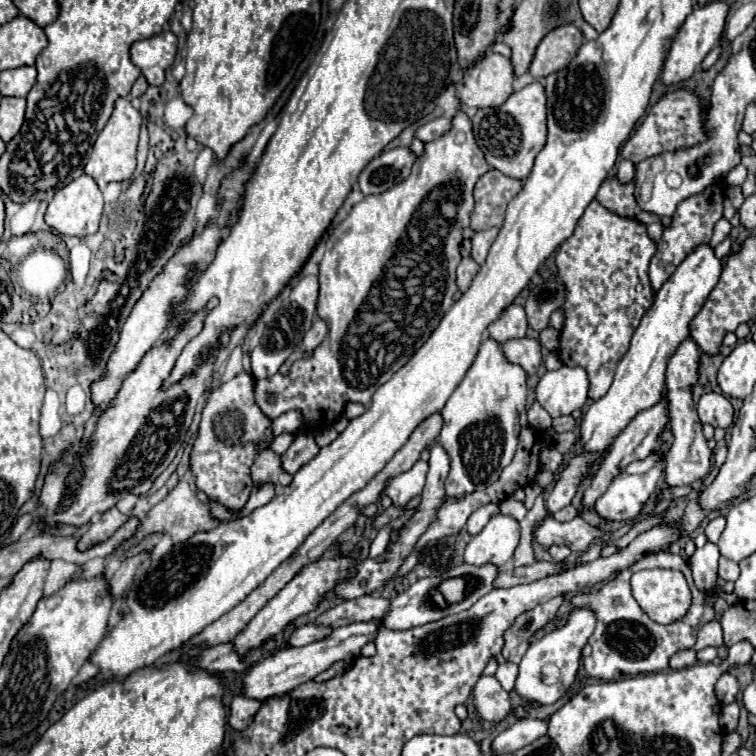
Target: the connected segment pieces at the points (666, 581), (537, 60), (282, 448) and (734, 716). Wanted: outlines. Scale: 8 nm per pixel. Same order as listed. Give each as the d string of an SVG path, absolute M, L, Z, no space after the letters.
M648 569L632 575L632 595L656 623L668 625L686 615L692 595L680 571Z
M562 25L552 29L538 45L530 65L534 79L544 79L554 71L564 69L584 43L582 31L576 25Z
M284 433L274 438L270 448L277 454L283 455L294 440L294 435Z
M730 703L730 705L724 705L722 707L722 715L720 715L720 725L726 733L734 731L738 727L738 717L740 717L740 707L738 703Z

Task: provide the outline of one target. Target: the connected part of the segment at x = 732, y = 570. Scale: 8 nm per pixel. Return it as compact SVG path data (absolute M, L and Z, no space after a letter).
M720 557L718 575L720 575L724 581L736 581L738 575L740 575L740 567L738 567L738 563L734 563L734 561L726 559L726 557Z

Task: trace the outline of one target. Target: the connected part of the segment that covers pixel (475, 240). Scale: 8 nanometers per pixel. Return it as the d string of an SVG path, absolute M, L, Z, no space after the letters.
M496 227L474 233L474 237L472 237L472 259L474 259L478 265L482 265L482 263L486 261L488 249L490 249L490 245L494 243L496 235L498 235L498 229L496 229Z

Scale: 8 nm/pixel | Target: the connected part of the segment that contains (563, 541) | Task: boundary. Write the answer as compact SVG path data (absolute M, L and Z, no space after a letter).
M546 517L534 531L536 541L542 547L550 547L552 543L556 545L566 545L572 551L586 551L598 537L602 537L600 527L588 525L582 517L574 517L568 523L560 523L554 517Z

